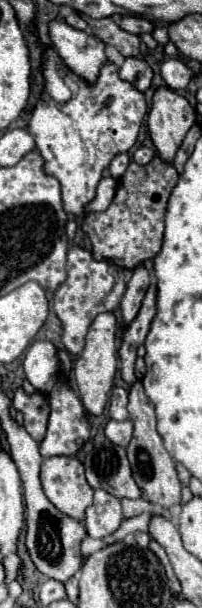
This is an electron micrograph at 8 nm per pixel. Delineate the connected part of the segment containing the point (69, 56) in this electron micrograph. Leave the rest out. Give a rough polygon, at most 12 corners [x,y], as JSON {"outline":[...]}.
{"outline":[[60,21],[50,39],[68,69],[94,85],[106,45]]}

